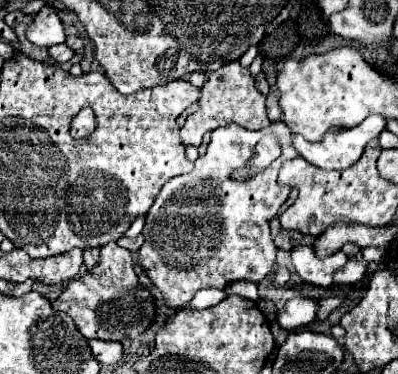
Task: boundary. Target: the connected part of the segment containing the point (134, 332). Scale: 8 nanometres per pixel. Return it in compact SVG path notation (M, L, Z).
M109 243L101 247L101 255L93 269L79 279L73 279L67 289L53 301L55 311L67 313L83 337L121 341L123 337L139 337L155 321L155 297L143 289L135 273L135 257L131 251Z

